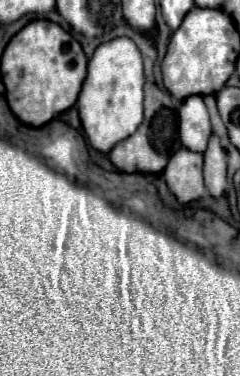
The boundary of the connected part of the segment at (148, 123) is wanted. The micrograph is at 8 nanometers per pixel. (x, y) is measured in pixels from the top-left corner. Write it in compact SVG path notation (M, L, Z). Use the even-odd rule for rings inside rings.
M153 82L145 84L145 120L137 128L133 136L127 140L121 140L115 144L115 148L109 152L111 162L123 170L123 172L161 172L167 166L167 160L181 148L179 134L177 134L177 100L157 88Z

